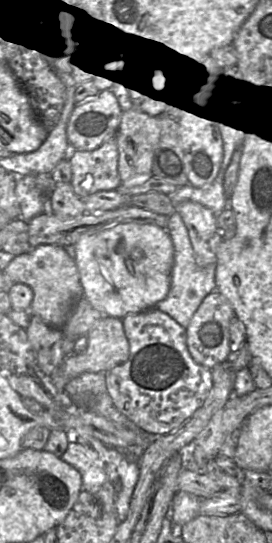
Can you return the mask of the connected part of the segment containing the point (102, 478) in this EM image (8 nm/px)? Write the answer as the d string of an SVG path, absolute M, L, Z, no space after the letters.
M70 440L61 458L78 469L82 475L82 489L95 495L108 481L104 463L96 451L77 441Z

